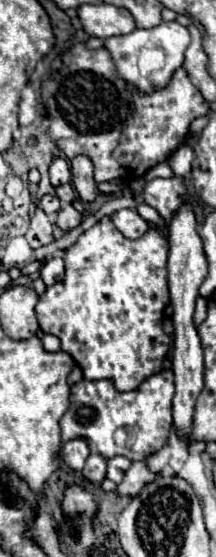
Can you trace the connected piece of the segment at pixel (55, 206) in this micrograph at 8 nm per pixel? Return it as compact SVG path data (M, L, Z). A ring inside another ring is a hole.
M45 194L43 198L41 198L41 202L39 202L39 208L45 212L45 214L55 214L59 208L61 208L61 204L59 204L59 198L57 196L51 196L51 194Z

